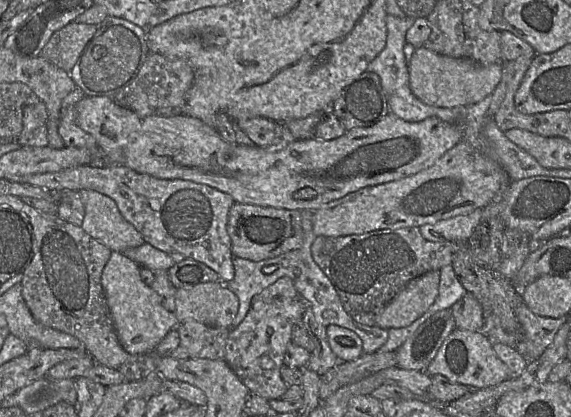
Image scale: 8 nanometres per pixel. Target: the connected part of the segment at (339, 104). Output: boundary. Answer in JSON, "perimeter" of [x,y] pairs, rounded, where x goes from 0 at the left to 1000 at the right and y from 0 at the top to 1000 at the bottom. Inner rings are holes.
{"perimeter":[[[637,170],[606,204],[578,252],[604,312],[650,302],[681,271],[664,182]]]}

